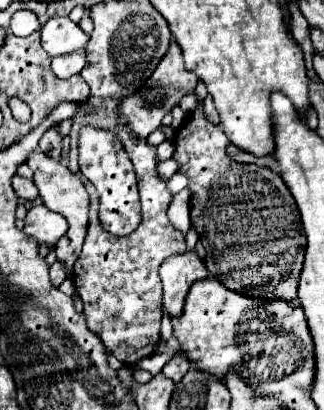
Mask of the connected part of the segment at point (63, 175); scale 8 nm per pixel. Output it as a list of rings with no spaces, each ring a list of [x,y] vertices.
[[[35,149],[27,157],[25,163],[33,171],[33,183],[37,185],[39,195],[41,195],[45,207],[49,207],[51,211],[61,213],[67,219],[67,223],[69,223],[69,229],[67,229],[65,237],[61,237],[59,243],[55,245],[55,253],[57,253],[59,261],[65,261],[67,275],[71,277],[71,269],[73,269],[73,263],[75,263],[77,255],[81,253],[81,245],[83,245],[83,239],[85,239],[87,223],[89,223],[89,217],[87,217],[87,213],[89,213],[89,195],[87,195],[85,187],[83,187],[83,183],[79,181],[79,177],[75,177],[63,163],[47,157],[43,151]]]

